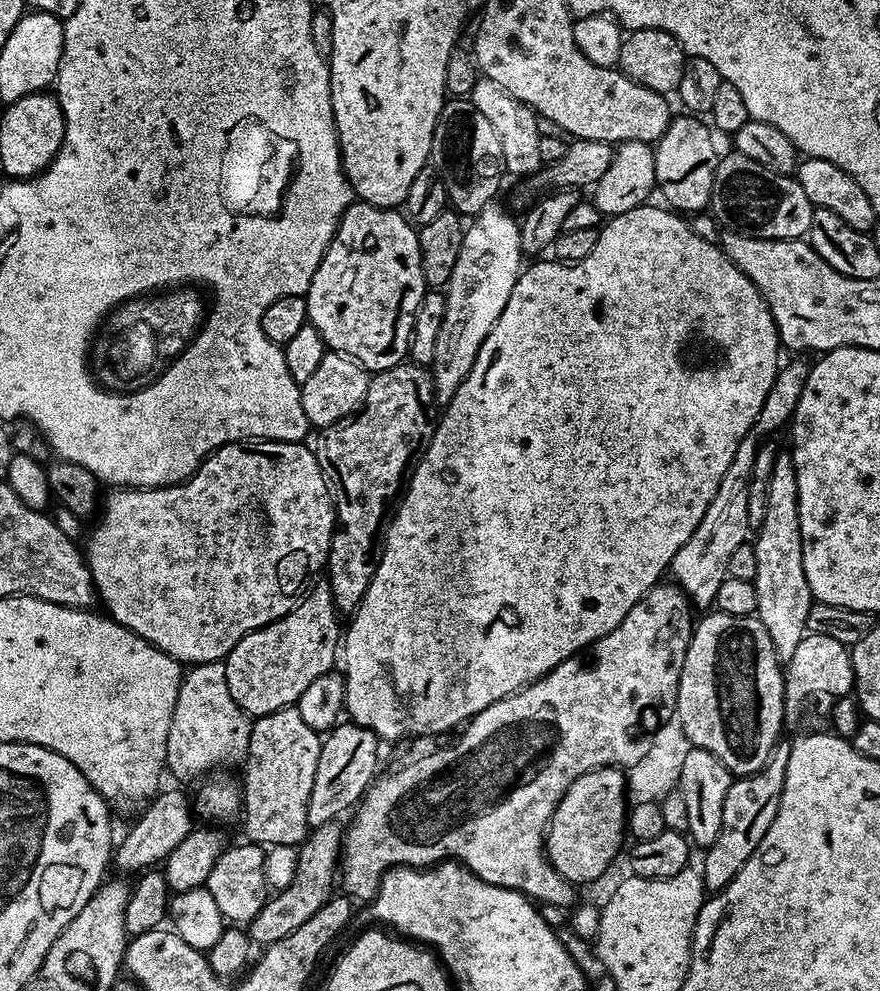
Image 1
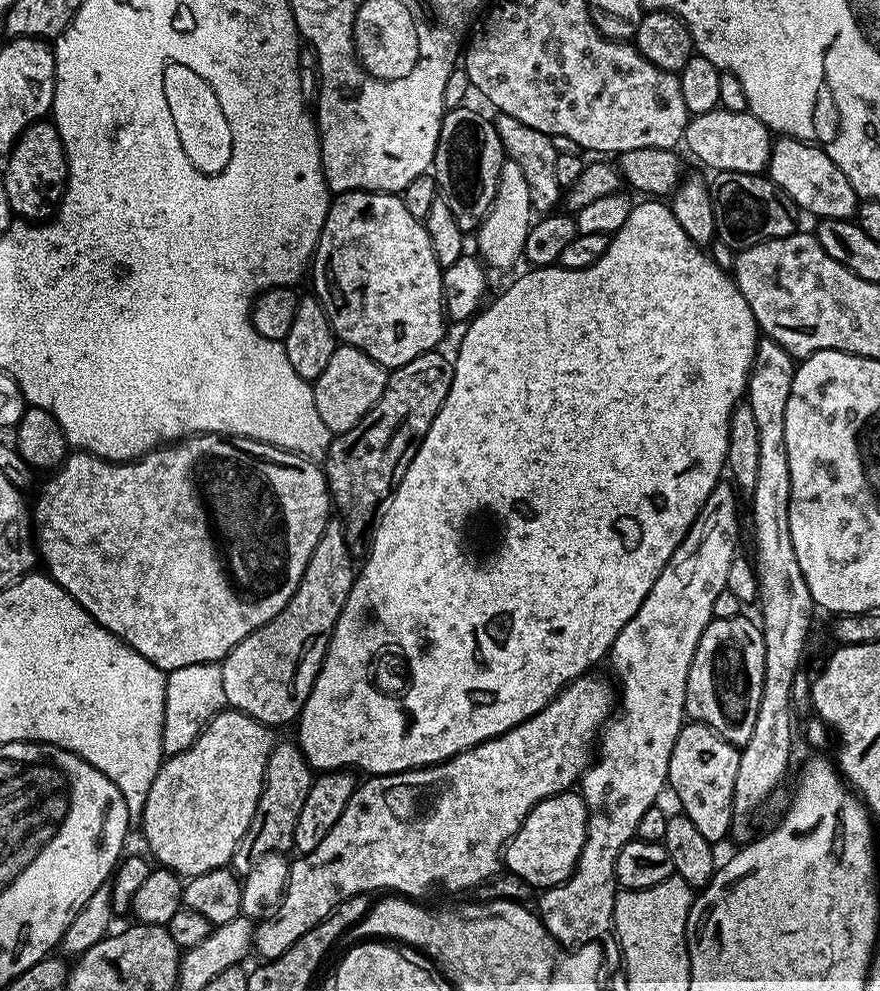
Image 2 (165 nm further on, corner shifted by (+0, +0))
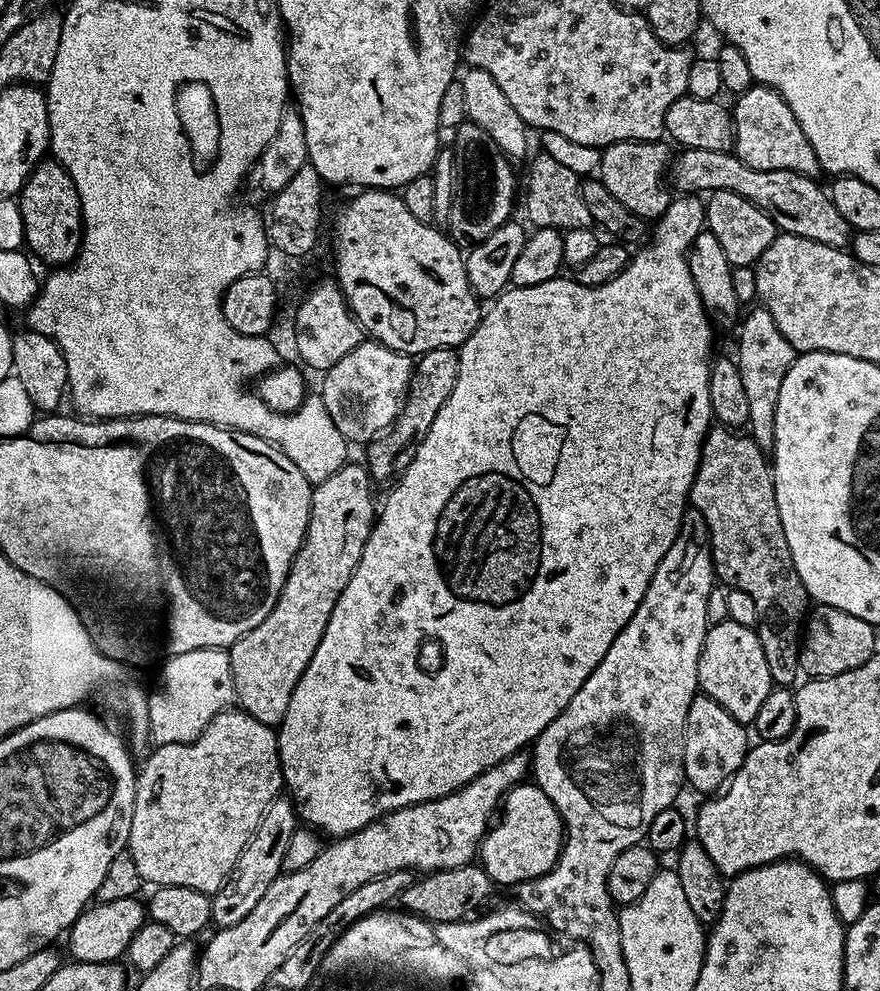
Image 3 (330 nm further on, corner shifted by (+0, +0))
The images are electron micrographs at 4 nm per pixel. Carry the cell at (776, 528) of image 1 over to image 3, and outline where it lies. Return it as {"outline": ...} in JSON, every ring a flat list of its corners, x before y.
{"outline":[[762,306,753,307,752,310,753,312,749,316,747,313,738,324,738,333,740,332,738,363,742,374,742,387,746,389,746,398,750,405,747,431,759,448,768,450,774,442,774,410,778,410,778,390,782,390,782,378,786,378,786,370,790,370,798,353,790,346,782,330,778,330,778,322,774,322,770,310]]}

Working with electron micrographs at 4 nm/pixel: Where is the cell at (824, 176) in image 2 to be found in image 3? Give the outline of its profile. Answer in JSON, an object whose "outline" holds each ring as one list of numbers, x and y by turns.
{"outline":[[753,86,735,97,736,105,731,105,732,131,736,156,754,170,794,170,813,178,821,175,822,169,814,146,802,134,794,110,773,88]]}

